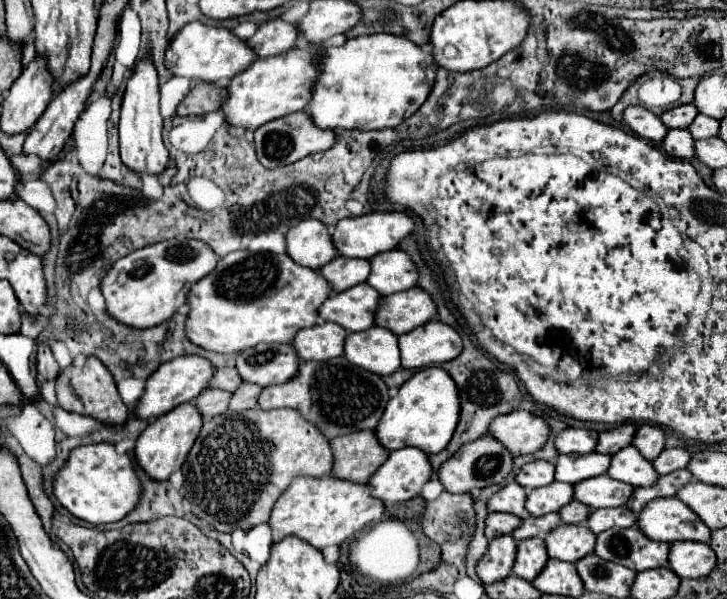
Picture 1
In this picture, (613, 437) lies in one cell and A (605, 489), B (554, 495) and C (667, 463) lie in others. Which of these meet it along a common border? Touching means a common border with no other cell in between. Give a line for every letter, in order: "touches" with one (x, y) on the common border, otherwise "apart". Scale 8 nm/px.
A: apart
B: apart
C: apart

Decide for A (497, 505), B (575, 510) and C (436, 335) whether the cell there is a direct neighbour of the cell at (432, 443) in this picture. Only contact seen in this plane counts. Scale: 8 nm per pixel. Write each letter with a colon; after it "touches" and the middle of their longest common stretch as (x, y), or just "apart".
A: apart
B: apart
C: touches (429, 366)

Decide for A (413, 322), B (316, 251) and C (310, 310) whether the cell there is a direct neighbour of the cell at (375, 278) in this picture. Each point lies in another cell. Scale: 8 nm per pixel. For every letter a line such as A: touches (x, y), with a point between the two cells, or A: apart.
A: touches (398, 291)
B: apart
C: apart

